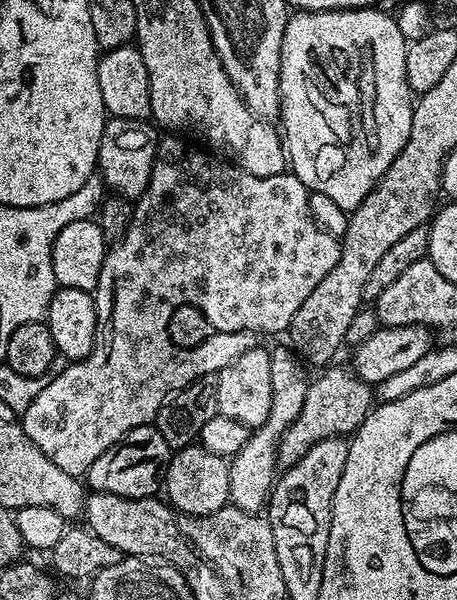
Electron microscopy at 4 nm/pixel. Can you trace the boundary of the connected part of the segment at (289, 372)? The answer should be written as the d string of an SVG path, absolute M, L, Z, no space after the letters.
M285 344L270 351L271 360L271 412L263 425L256 427L249 435L248 442L229 465L230 503L249 513L264 509L268 494L277 474L277 444L283 432L298 418L307 396L311 376L306 363Z

